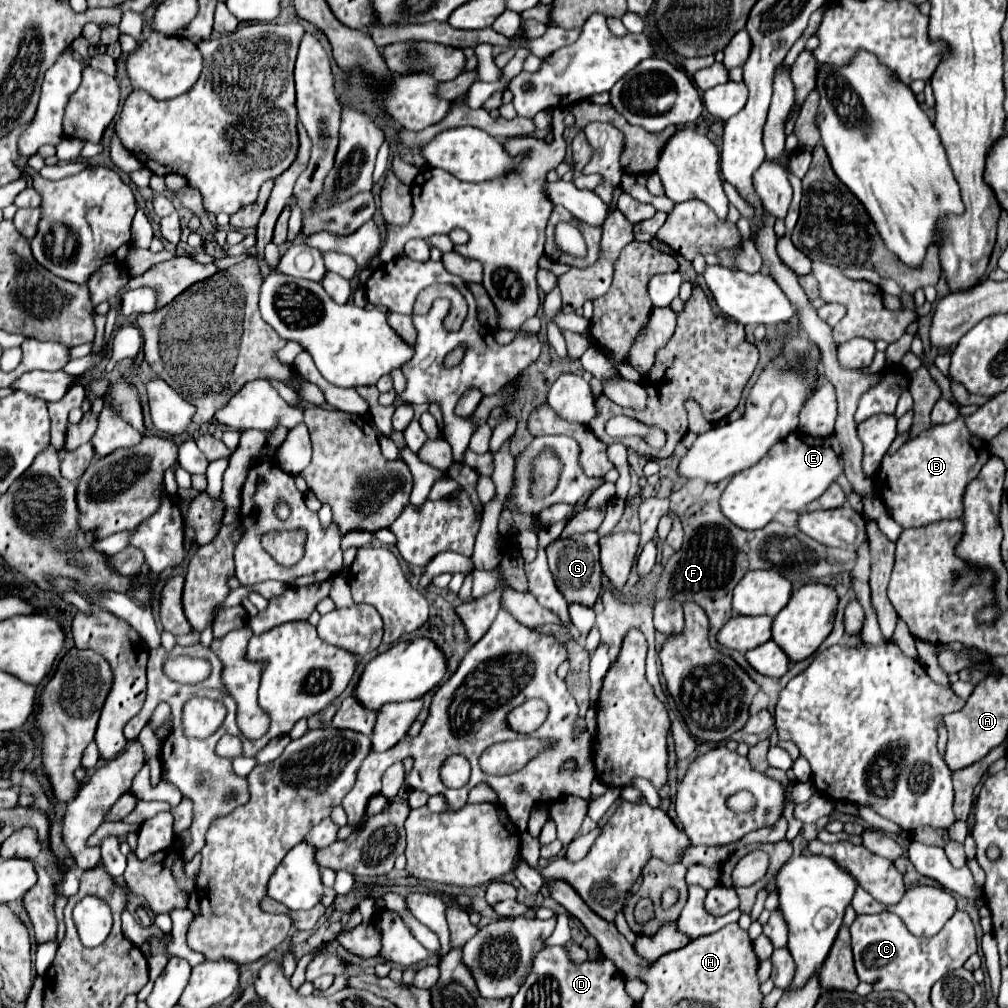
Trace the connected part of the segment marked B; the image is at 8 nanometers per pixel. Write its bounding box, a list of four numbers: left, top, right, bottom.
[875,418,989,528]

